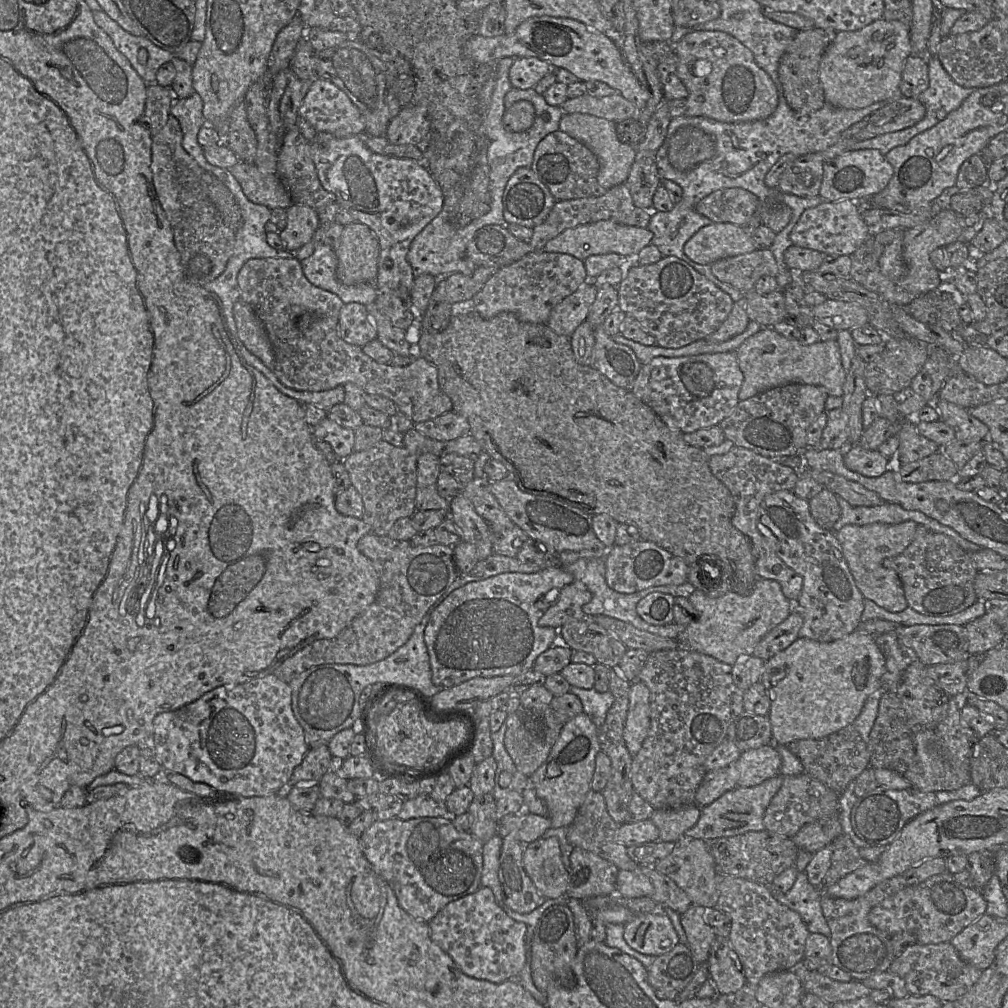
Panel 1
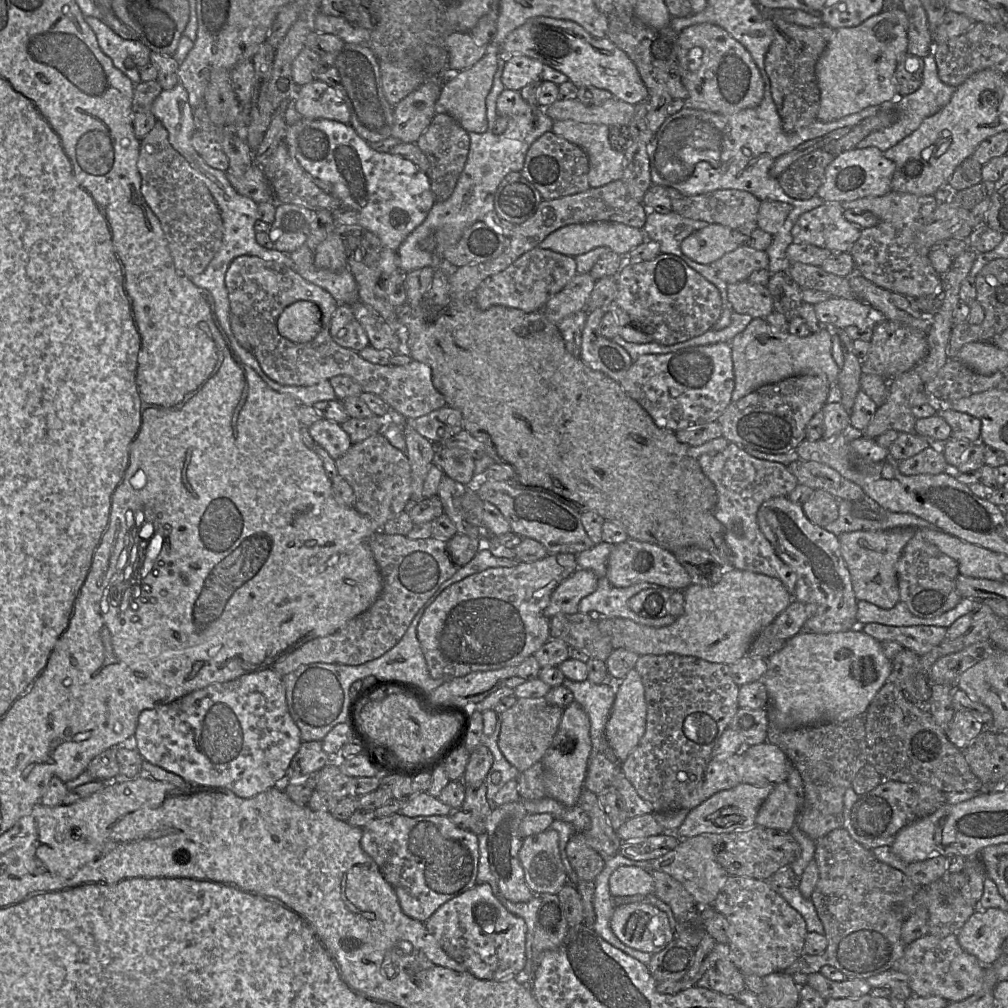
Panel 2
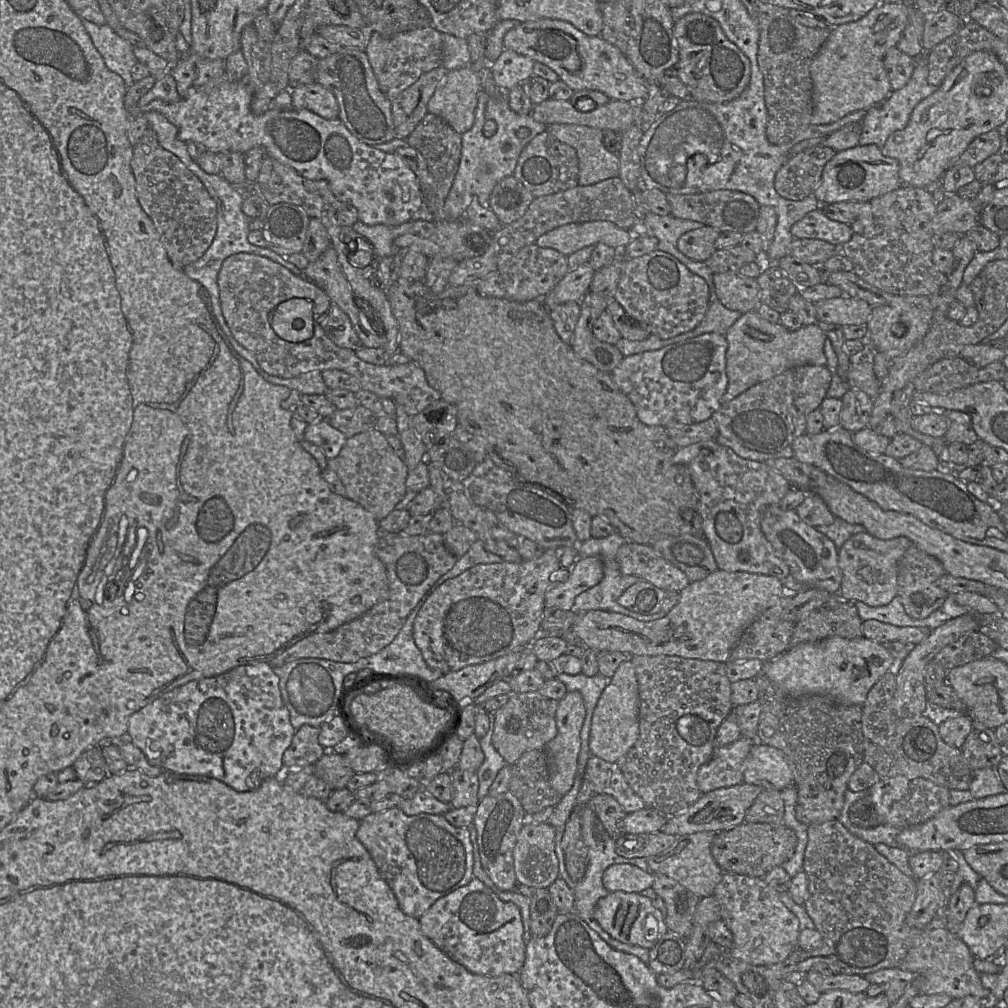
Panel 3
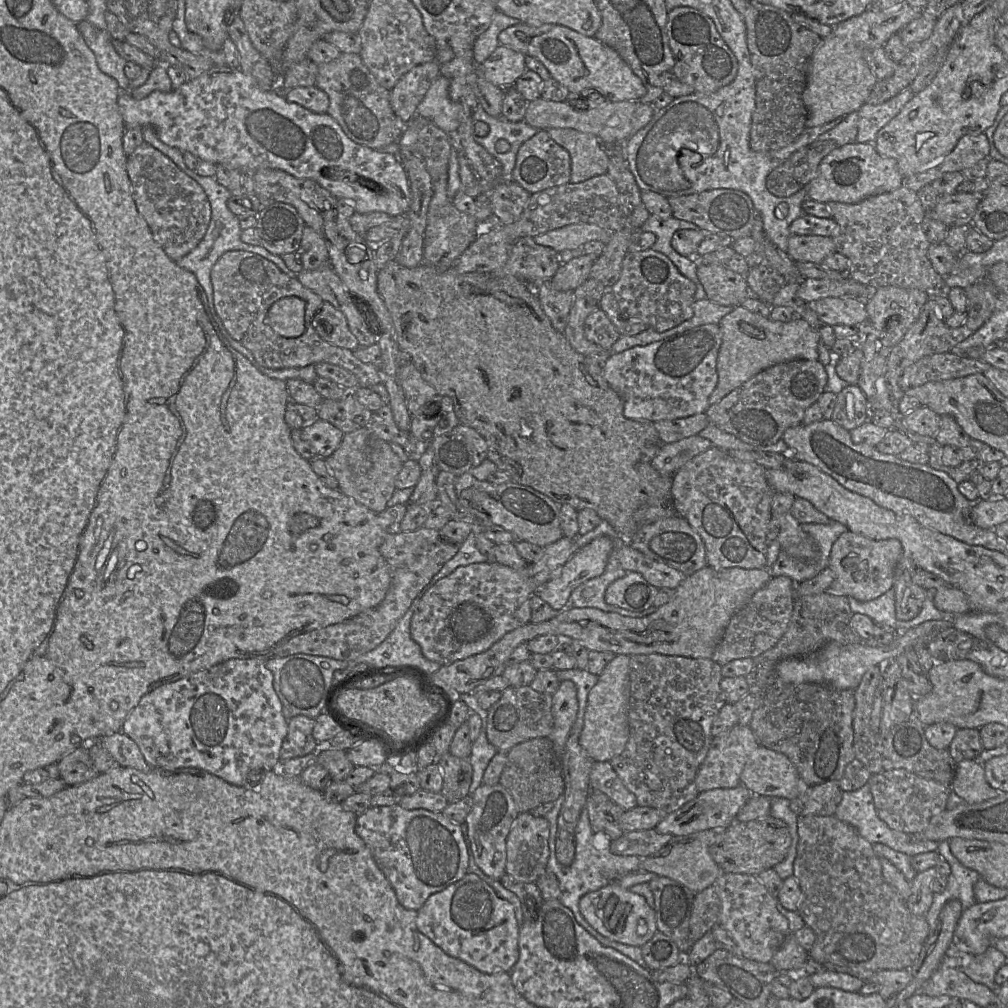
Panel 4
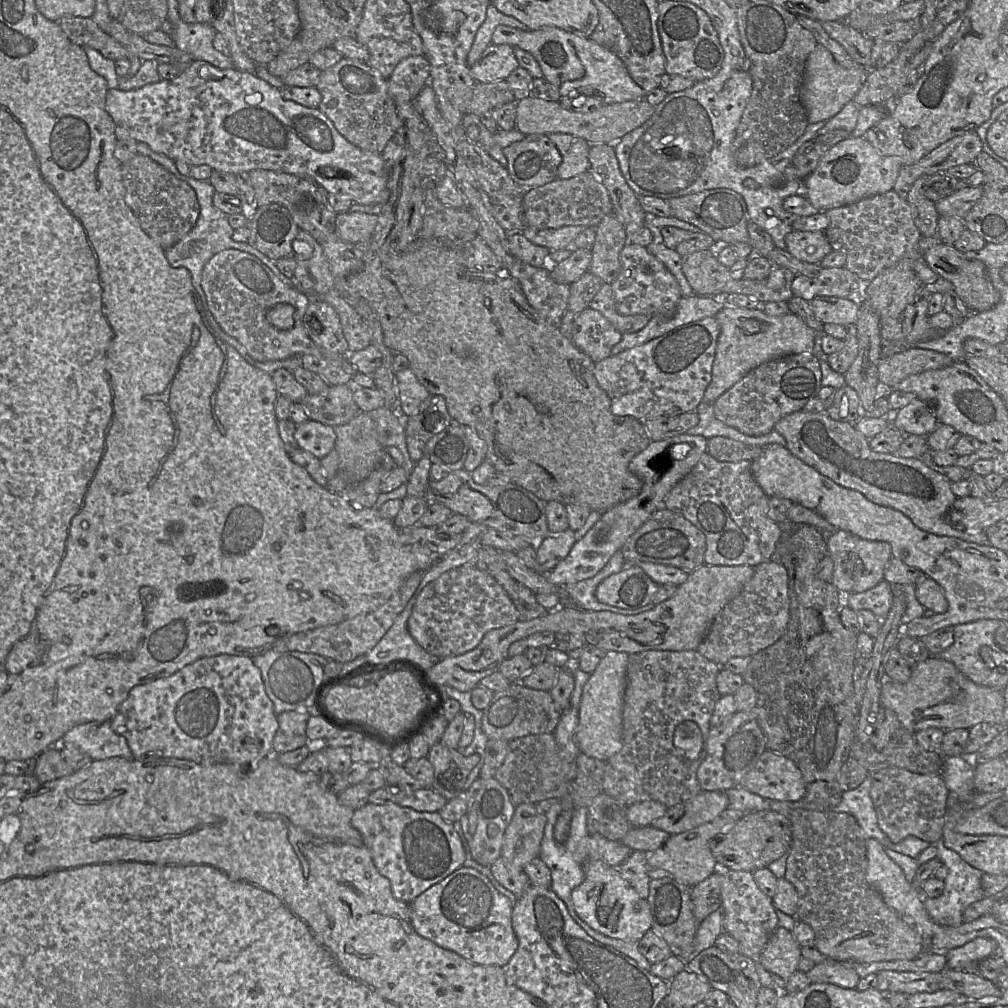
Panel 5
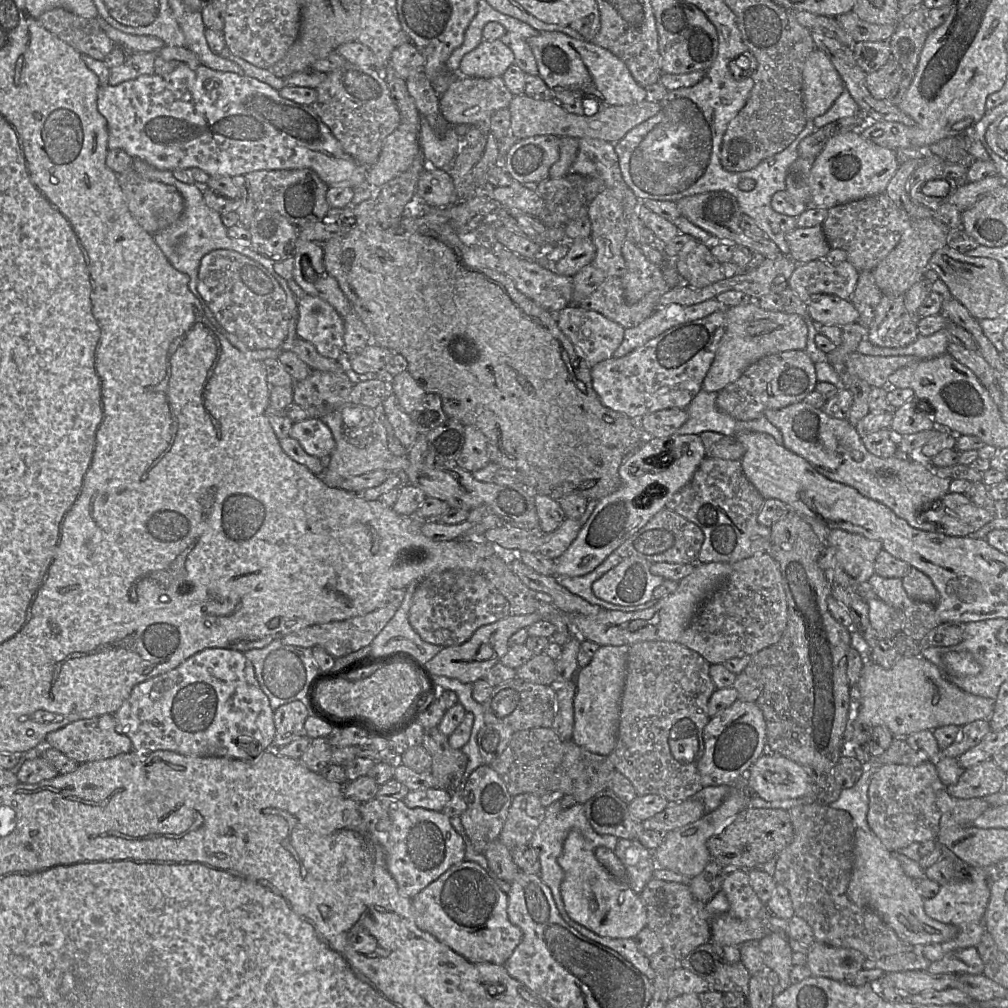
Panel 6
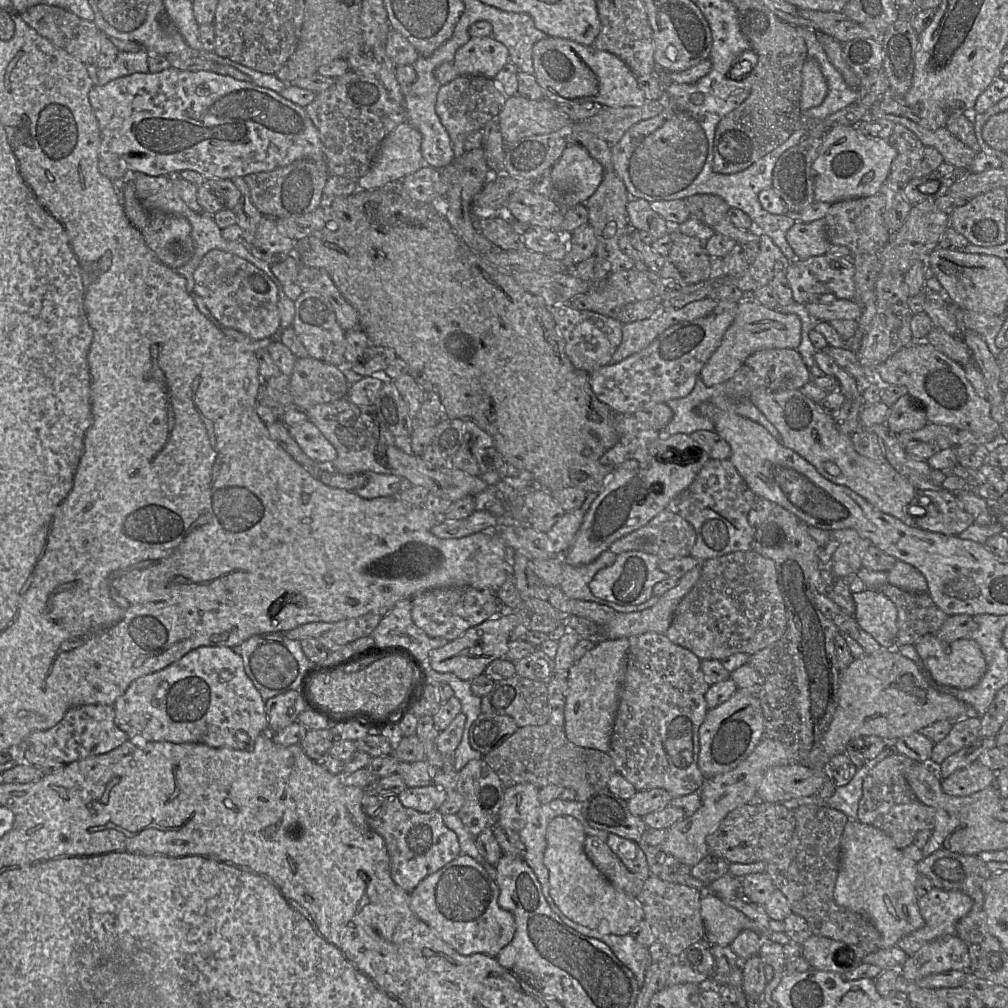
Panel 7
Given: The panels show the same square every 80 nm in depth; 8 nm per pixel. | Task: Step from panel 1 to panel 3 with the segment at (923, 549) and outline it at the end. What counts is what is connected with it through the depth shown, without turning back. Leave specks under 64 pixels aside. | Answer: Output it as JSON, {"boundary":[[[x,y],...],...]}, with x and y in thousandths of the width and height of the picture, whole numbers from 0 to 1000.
{"boundary":[[[904,539],[891,562],[891,592],[898,607],[907,614],[920,613],[932,604],[941,589],[931,581],[931,575],[938,569],[936,560],[928,553],[914,547]]]}

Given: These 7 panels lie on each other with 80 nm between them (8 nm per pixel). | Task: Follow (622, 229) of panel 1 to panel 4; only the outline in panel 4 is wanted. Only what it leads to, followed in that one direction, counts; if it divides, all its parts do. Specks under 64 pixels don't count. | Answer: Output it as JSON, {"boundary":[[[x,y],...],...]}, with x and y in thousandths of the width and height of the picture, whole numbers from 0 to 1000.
{"boundary":[[[566,222],[529,236],[533,243],[542,244],[553,250],[568,248],[584,239],[596,239],[601,242],[607,230],[591,222]]]}

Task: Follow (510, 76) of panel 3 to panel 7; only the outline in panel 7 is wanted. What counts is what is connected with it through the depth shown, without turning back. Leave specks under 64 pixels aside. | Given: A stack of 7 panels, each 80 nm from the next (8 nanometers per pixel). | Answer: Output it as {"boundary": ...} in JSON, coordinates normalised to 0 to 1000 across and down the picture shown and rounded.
{"boundary":[[[467,37],[452,51],[448,63],[455,74],[490,78],[505,63],[505,51],[488,37]]]}

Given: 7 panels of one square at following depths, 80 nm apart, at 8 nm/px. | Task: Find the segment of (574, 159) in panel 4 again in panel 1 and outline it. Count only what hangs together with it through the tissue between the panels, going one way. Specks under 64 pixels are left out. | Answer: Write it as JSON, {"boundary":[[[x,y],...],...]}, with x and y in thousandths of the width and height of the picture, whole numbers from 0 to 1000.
{"boundary":[[[579,112],[560,113],[555,122],[555,130],[576,141],[591,154],[594,160],[592,179],[597,187],[603,188],[608,185],[620,183],[630,159],[632,146],[614,140],[610,121]]]}

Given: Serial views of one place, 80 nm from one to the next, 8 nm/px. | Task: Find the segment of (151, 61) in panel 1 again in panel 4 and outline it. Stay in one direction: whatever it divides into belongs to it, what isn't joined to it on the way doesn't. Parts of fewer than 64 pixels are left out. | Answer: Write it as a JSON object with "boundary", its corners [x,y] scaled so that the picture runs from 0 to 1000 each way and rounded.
{"boundary":[[[96,29],[91,36],[83,39],[93,53],[98,68],[113,77],[121,90],[129,90],[129,79],[123,72],[126,61],[114,50],[113,39],[108,32]]]}

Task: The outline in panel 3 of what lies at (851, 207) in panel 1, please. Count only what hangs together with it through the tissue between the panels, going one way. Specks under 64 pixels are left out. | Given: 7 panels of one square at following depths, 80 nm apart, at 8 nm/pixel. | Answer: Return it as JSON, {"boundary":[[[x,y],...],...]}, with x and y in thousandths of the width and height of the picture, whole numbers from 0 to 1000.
{"boundary":[[[809,207],[788,221],[785,231],[788,236],[813,237],[833,244],[844,237],[846,230],[843,223],[824,218],[814,207]]]}

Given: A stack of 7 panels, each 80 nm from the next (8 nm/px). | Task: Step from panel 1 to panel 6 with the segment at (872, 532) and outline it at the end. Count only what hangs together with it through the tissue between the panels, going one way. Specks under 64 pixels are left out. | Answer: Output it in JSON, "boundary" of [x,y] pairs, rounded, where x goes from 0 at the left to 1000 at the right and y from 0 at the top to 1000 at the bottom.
{"boundary":[[[830,525],[822,528],[819,542],[829,544],[829,561],[820,571],[823,577],[847,583],[868,569],[868,556],[876,546],[871,537]]]}

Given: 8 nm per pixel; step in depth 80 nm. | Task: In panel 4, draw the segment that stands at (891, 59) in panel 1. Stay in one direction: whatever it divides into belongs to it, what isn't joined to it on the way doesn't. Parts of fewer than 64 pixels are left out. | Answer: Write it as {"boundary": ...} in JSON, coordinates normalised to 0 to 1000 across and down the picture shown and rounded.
{"boundary":[[[898,2],[891,7],[880,10],[861,9],[855,14],[846,16],[827,26],[825,33],[815,40],[802,64],[801,84],[797,91],[797,100],[802,109],[801,127],[813,125],[832,116],[838,116],[844,111],[851,110],[859,103],[863,91],[871,78],[857,58],[857,50],[876,47],[894,28],[911,19],[915,14],[916,8],[906,7]]]}

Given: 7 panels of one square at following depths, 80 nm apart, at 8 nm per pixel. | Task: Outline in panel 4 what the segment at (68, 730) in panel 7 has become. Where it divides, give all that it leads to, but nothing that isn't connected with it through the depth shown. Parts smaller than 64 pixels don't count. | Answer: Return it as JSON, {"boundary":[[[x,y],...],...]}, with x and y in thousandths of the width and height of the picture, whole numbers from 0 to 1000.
{"boundary":[[[121,726],[107,729],[96,736],[108,746],[119,760],[134,762],[142,766],[152,763],[143,753],[137,739]]]}

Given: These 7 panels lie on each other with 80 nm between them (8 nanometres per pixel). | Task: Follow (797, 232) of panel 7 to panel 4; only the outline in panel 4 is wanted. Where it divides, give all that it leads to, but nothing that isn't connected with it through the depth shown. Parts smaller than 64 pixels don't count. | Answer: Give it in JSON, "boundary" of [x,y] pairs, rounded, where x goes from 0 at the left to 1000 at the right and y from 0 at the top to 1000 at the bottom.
{"boundary":[[[784,233],[782,253],[789,260],[814,262],[818,256],[829,249],[826,236],[813,233]]]}

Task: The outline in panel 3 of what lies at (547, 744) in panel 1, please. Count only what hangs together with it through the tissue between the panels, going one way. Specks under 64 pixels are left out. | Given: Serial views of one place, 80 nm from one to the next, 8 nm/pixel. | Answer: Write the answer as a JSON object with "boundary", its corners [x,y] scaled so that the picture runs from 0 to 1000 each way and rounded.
{"boundary":[[[535,687],[503,688],[504,695],[490,706],[488,738],[503,758],[510,758],[519,747],[541,743],[553,728],[552,704],[554,695],[538,690]]]}

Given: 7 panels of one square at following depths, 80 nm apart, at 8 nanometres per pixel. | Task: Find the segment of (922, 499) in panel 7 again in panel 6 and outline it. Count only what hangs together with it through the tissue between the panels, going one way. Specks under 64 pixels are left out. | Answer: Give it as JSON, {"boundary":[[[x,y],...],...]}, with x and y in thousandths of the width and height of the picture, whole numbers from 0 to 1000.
{"boundary":[[[941,488],[919,508],[918,513],[929,521],[930,529],[939,532],[958,533],[988,514],[987,508],[967,501],[956,490]]]}

